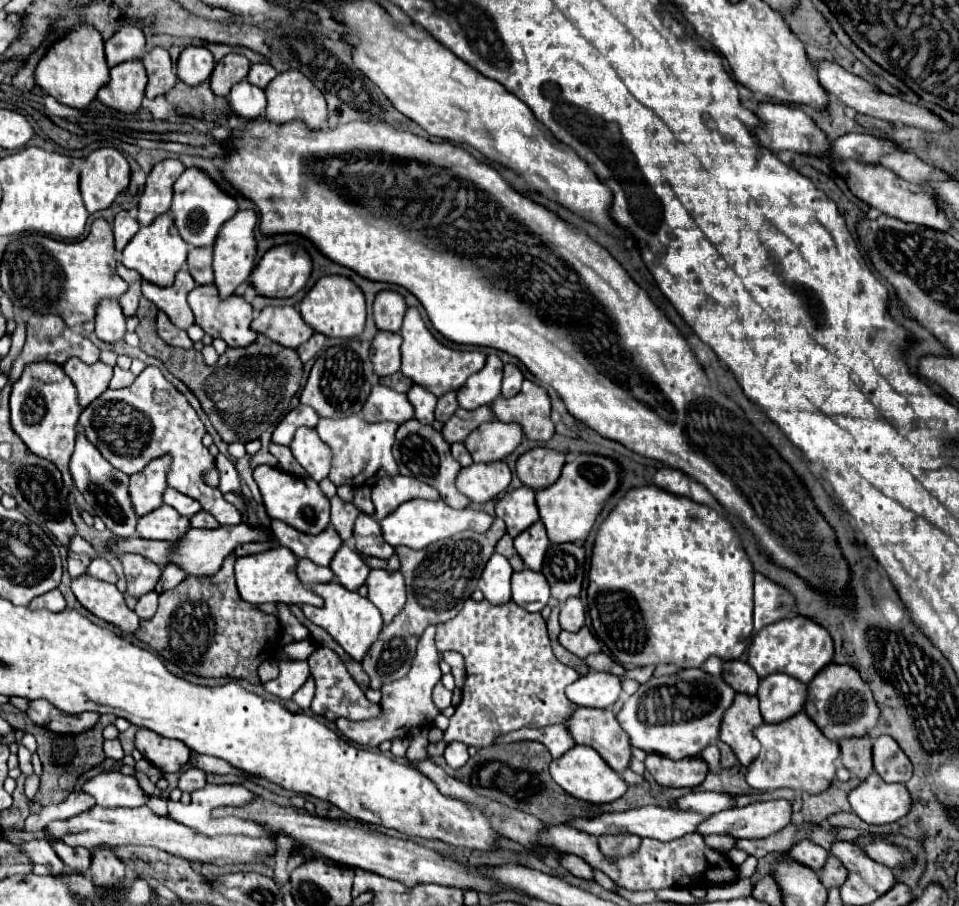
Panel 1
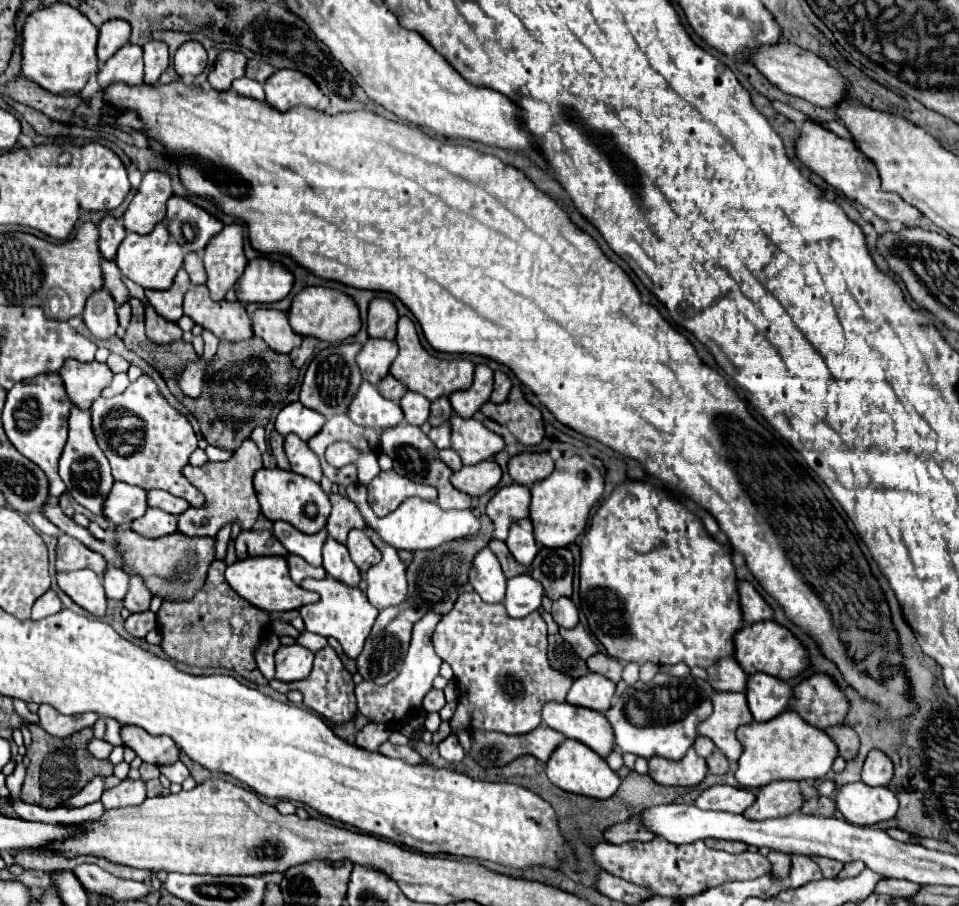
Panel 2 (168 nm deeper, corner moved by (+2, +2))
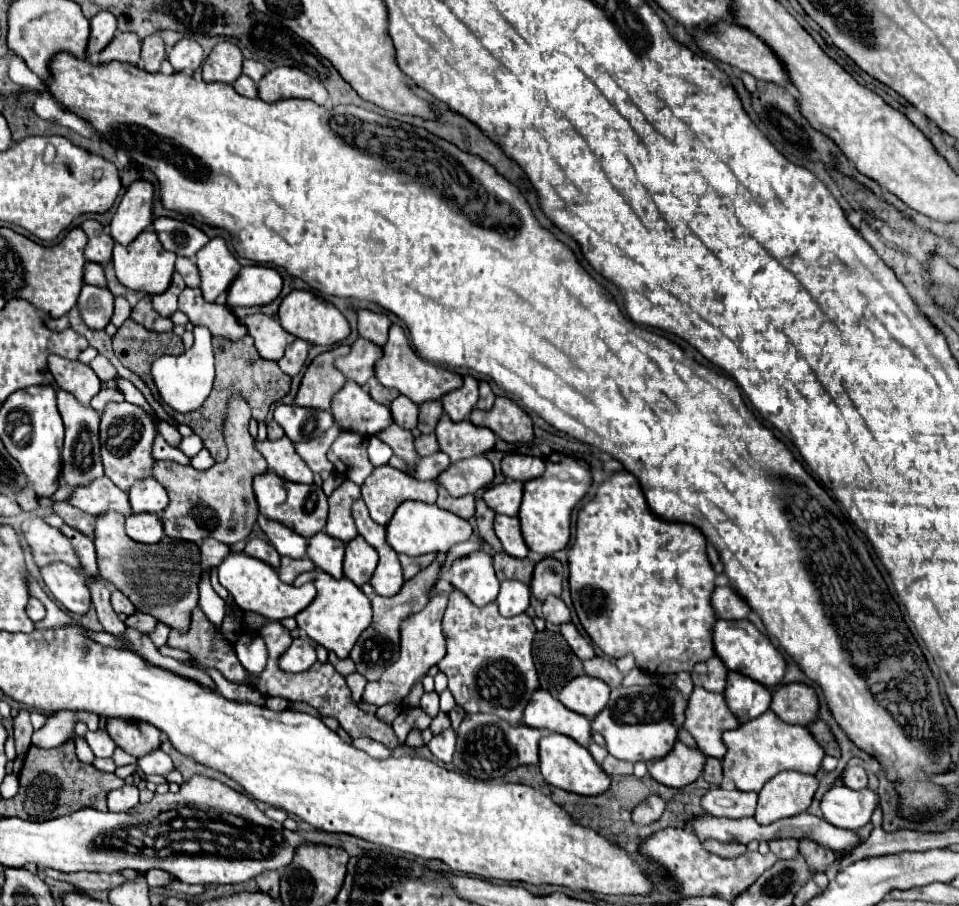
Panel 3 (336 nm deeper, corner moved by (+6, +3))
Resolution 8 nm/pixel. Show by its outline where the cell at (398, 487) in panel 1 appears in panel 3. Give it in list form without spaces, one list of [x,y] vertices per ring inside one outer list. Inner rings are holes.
[[[386,464],[374,468],[374,472],[362,484],[362,498],[372,520],[384,526],[404,500],[436,502],[436,486],[432,482],[414,480],[402,470]]]

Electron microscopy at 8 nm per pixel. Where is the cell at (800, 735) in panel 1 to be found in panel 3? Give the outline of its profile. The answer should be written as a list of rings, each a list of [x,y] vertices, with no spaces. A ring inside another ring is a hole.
[[[770,710],[754,720],[740,724],[734,730],[724,732],[722,738],[728,748],[728,752],[722,760],[724,776],[730,778],[738,790],[744,790],[744,792],[748,792],[748,790],[760,792],[760,788],[766,784],[766,780],[782,770],[816,774],[826,756],[822,746],[812,738],[808,728],[786,724],[784,720],[776,718],[776,714],[772,714]]]

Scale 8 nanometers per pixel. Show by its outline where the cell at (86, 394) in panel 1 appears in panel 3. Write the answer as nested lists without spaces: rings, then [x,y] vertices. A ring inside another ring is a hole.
[[[60,356],[48,358],[48,368],[56,380],[56,386],[70,392],[80,404],[90,404],[92,396],[100,390],[102,382],[88,364],[68,360]]]

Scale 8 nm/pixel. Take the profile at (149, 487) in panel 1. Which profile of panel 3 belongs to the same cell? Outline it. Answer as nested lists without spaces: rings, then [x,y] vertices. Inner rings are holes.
[[[106,476],[94,480],[90,486],[76,488],[68,502],[92,516],[108,512],[120,512],[124,516],[132,514],[132,508],[128,506],[128,494],[112,484],[112,480],[108,480]]]

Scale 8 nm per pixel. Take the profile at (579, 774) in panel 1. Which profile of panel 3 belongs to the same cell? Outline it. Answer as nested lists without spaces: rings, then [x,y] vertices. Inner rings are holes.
[[[560,734],[540,740],[540,772],[548,784],[582,796],[598,796],[610,788],[610,776],[596,764],[592,754],[578,742],[572,742],[572,738]]]

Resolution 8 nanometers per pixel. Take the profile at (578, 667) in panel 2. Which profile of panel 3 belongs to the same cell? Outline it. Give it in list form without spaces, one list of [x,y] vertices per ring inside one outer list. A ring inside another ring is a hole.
[[[542,630],[536,634],[532,654],[540,686],[552,694],[584,672],[582,660],[572,654],[572,648],[554,630]]]

